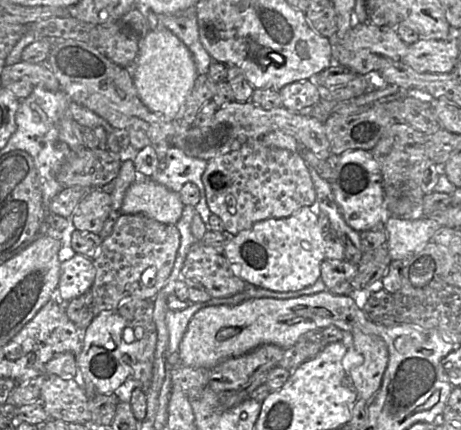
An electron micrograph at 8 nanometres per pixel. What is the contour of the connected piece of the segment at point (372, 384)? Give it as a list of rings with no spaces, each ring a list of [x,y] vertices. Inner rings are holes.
[[[359,330],[350,333],[353,336],[353,346],[363,356],[363,362],[350,369],[349,378],[358,399],[369,402],[381,387],[388,363],[387,346],[380,337],[364,334]]]

